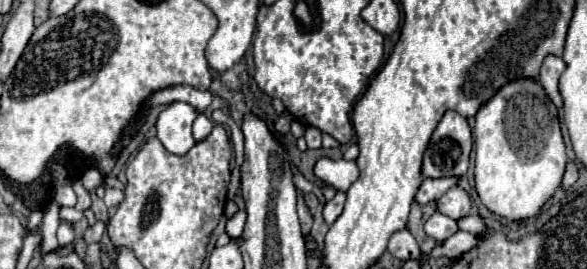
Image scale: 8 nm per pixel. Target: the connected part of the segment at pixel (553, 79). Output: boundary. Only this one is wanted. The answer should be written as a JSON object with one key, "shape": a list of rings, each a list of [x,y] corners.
{"shape":[[[547,55],[543,65],[541,65],[541,73],[539,73],[539,81],[543,83],[547,95],[551,97],[551,101],[557,105],[557,109],[563,107],[563,101],[561,101],[561,95],[559,95],[559,77],[561,73],[565,71],[565,61],[557,55]]]}

